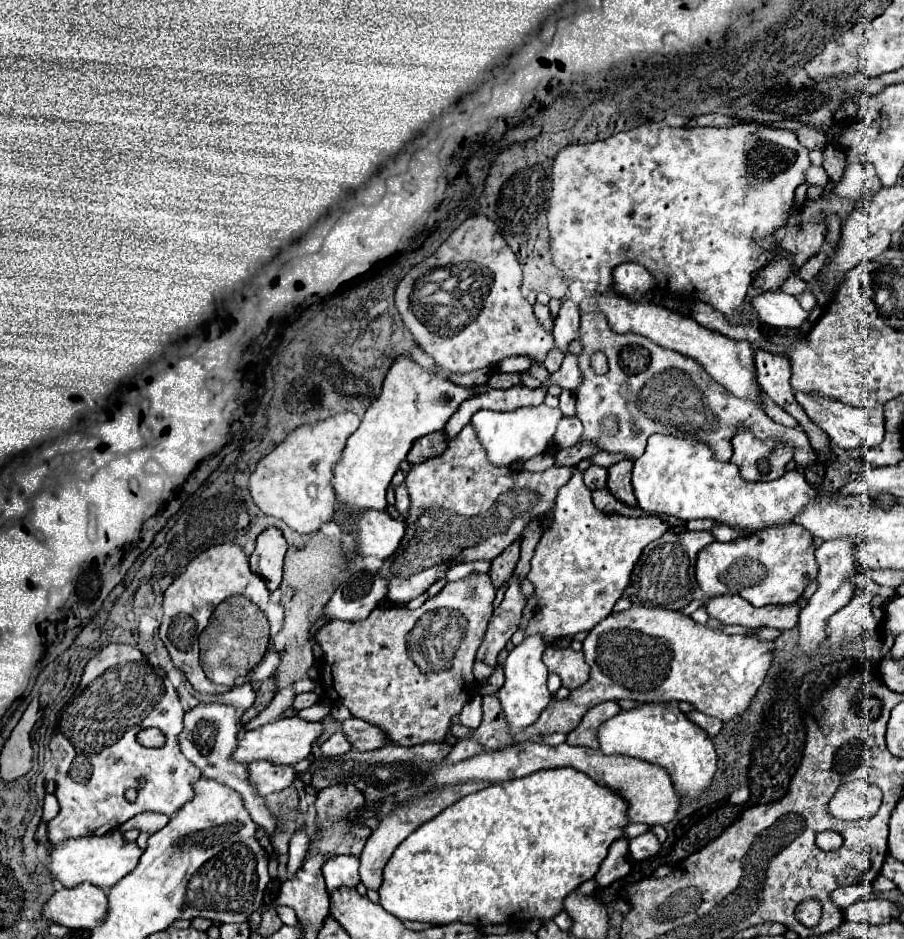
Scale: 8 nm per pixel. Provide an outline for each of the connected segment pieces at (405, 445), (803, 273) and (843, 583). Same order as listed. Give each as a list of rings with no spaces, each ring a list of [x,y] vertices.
[[[409,355],[395,357],[385,375],[381,395],[369,405],[359,429],[349,437],[343,457],[335,467],[333,489],[337,501],[347,505],[347,509],[371,507],[385,511],[385,489],[399,469],[399,463],[411,449],[413,441],[423,437],[423,421],[429,421],[425,425],[425,433],[441,431],[447,419],[459,409],[461,401],[479,393],[481,387],[459,387],[421,369]]]
[[[817,253],[815,257],[811,257],[811,259],[803,265],[803,269],[797,271],[797,275],[799,275],[805,283],[809,283],[811,279],[815,279],[815,277],[819,275],[819,269],[825,265],[825,259],[827,259],[825,253]]]
[[[853,537],[825,541],[815,551],[815,559],[817,559],[817,565],[819,565],[817,591],[813,593],[813,597],[807,601],[807,605],[801,609],[801,615],[799,615],[799,629],[801,629],[799,631],[799,649],[807,657],[825,639],[825,625],[827,625],[829,615],[833,615],[835,611],[845,607],[849,603],[849,599],[855,595],[853,575],[857,573],[857,567],[859,567],[859,559],[855,557],[855,553],[857,553],[857,545],[855,545]]]

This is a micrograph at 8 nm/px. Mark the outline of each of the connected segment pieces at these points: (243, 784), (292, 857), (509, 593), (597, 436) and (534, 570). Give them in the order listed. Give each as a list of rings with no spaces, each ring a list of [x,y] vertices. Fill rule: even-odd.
[[[199,703],[197,707],[189,709],[183,715],[183,731],[179,733],[179,745],[183,755],[201,769],[203,777],[219,781],[231,789],[235,789],[243,797],[245,809],[251,813],[253,821],[261,825],[267,833],[277,829],[277,817],[265,807],[263,797],[255,793],[249,777],[247,777],[247,765],[239,765],[231,761],[231,749],[235,749],[239,725],[237,725],[237,711],[233,705],[225,703]]]
[[[301,827],[293,835],[293,839],[289,843],[289,863],[287,863],[287,871],[289,871],[291,877],[303,867],[303,861],[305,861],[305,855],[309,853],[309,849],[311,849],[309,835],[305,833],[305,827]]]
[[[521,577],[511,579],[501,605],[493,611],[483,645],[477,653],[479,661],[485,661],[489,665],[497,665],[497,655],[505,649],[511,635],[519,629],[521,615],[527,605],[527,597],[521,593],[521,581],[523,581]]]
[[[601,313],[581,315],[579,339],[585,345],[583,353],[579,355],[583,383],[575,391],[575,399],[577,417],[585,427],[585,441],[595,441],[609,453],[623,453],[631,459],[639,459],[645,453],[645,443],[653,433],[667,433],[707,441],[715,449],[719,461],[729,461],[733,455],[731,437],[735,435],[735,427],[745,423],[755,433],[755,437],[773,437],[777,441],[791,443],[795,447],[793,461],[799,467],[809,467],[817,461],[817,453],[803,431],[783,427],[769,419],[759,403],[735,397],[711,375],[707,375],[695,359],[659,347],[641,335],[617,335],[609,329],[607,319]],[[597,351],[601,351],[609,361],[609,371],[605,375],[597,375],[591,367],[591,357]],[[709,411],[713,415],[709,415]],[[605,415],[613,415],[617,419],[619,429],[615,435],[603,431],[601,423]]]
[[[573,467],[569,483],[559,489],[553,523],[545,529],[531,559],[527,577],[535,585],[539,613],[529,621],[525,635],[541,633],[549,643],[561,635],[593,629],[595,623],[611,613],[625,585],[629,585],[629,575],[639,553],[667,529],[669,525],[659,517],[605,515],[593,505],[591,491],[583,483],[583,473]]]

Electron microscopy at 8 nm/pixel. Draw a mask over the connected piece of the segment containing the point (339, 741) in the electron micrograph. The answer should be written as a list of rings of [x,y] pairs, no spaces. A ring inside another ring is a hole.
[[[341,731],[333,733],[333,735],[321,745],[321,753],[327,755],[327,757],[343,755],[343,753],[347,753],[347,751],[351,751],[351,743],[347,741],[347,737],[345,737]]]

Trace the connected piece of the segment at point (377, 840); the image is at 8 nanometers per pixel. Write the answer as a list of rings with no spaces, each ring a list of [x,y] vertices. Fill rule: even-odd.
[[[455,785],[455,789],[443,789],[443,793],[431,793],[431,797],[423,797],[423,801],[411,801],[411,805],[403,805],[403,809],[395,809],[395,813],[389,813],[381,819],[379,827],[371,833],[371,837],[367,839],[363,851],[361,851],[361,869],[359,869],[359,875],[361,875],[361,881],[367,889],[373,889],[377,891],[381,887],[381,871],[383,871],[383,865],[385,861],[391,857],[391,853],[395,851],[395,847],[405,839],[409,837],[417,827],[421,827],[423,823],[427,823],[429,819],[433,819],[437,813],[441,813],[445,807],[453,805],[455,801],[459,801],[461,797],[469,795],[469,793],[475,793],[479,789],[483,789],[487,785]]]

